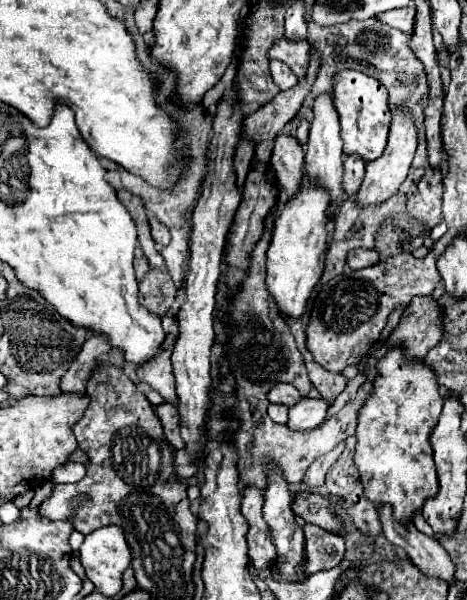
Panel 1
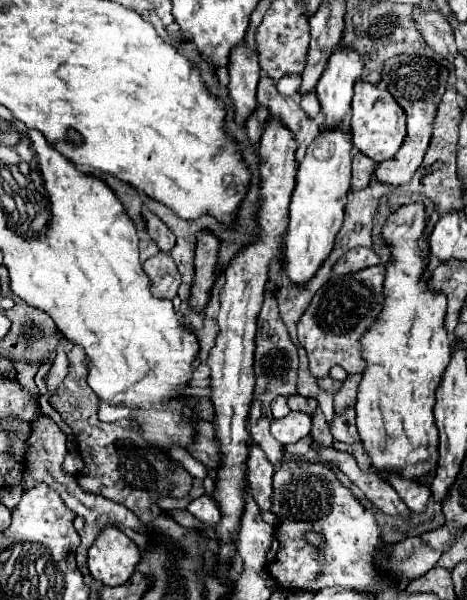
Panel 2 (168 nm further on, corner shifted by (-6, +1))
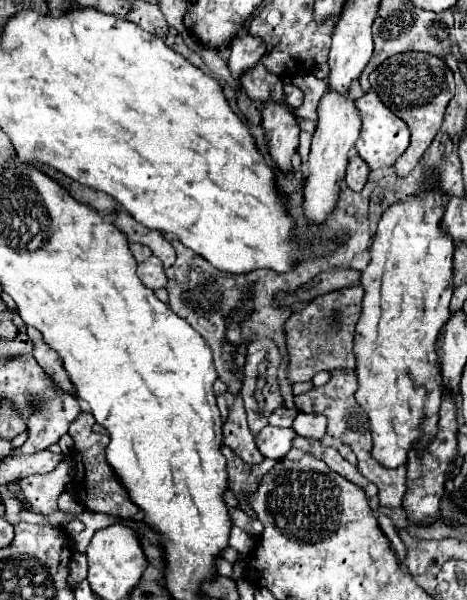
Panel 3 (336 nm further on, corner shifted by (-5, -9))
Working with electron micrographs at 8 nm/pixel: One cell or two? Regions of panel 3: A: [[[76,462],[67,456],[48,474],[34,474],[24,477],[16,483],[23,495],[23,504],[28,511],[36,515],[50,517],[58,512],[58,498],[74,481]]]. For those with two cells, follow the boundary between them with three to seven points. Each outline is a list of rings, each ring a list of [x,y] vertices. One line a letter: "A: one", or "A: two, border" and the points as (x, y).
A: one

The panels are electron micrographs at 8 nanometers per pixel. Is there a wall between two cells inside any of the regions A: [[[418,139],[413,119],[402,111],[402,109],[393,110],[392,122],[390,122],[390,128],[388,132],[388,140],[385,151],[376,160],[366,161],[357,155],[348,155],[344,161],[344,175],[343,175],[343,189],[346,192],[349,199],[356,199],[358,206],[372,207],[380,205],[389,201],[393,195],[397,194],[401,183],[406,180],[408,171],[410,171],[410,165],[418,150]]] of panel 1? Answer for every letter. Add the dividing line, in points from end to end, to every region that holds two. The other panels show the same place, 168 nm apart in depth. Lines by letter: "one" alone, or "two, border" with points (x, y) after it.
A: two, border (366, 161), (365, 173), (356, 191), (356, 198)

